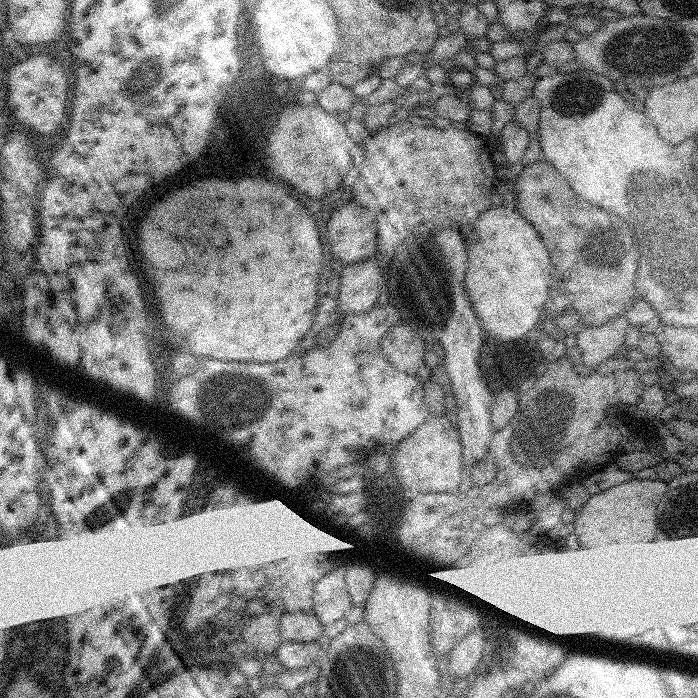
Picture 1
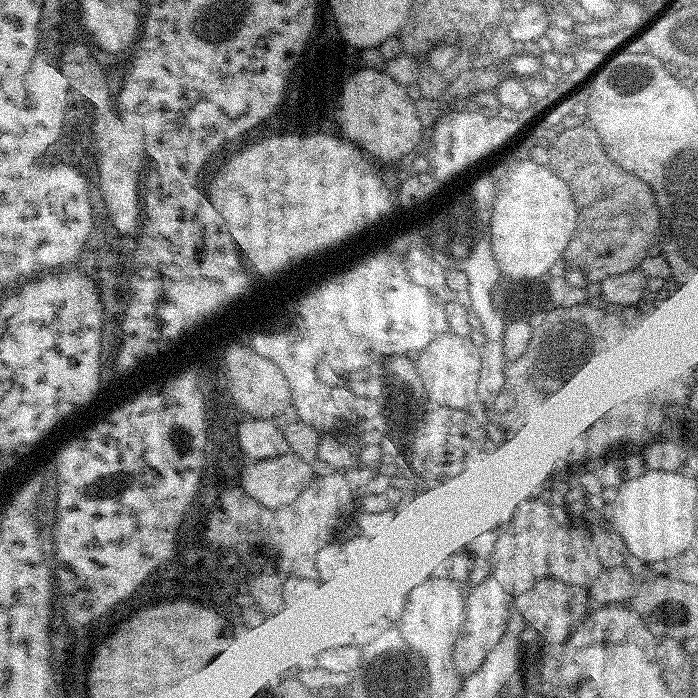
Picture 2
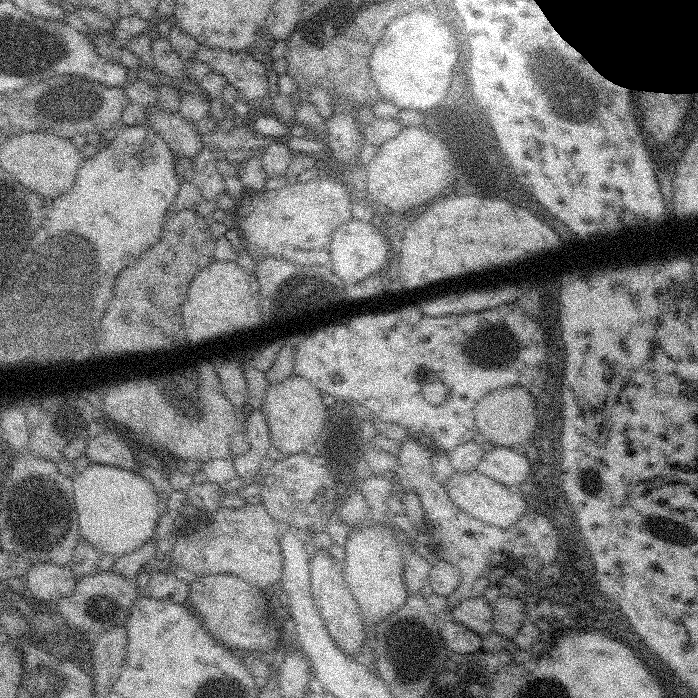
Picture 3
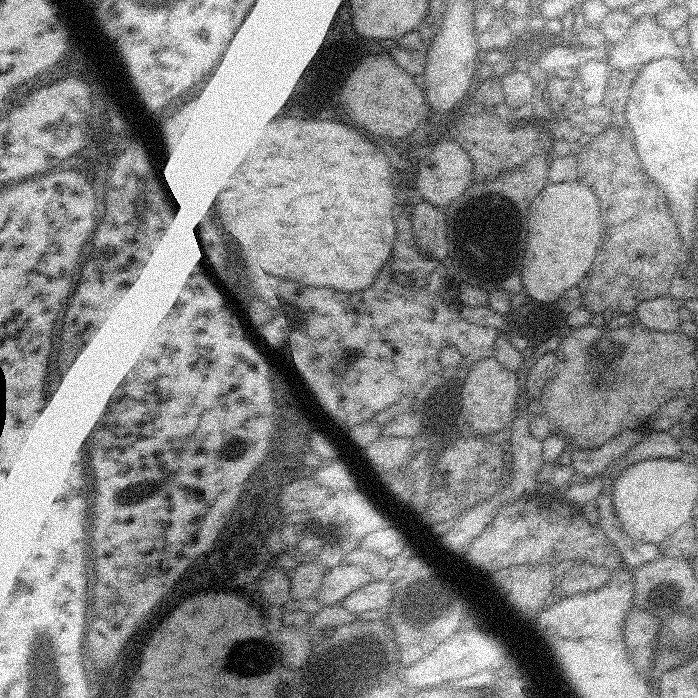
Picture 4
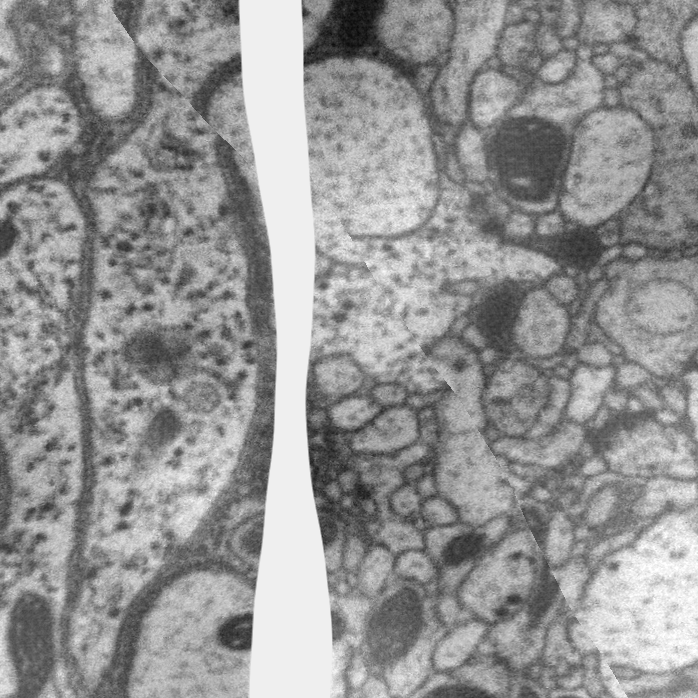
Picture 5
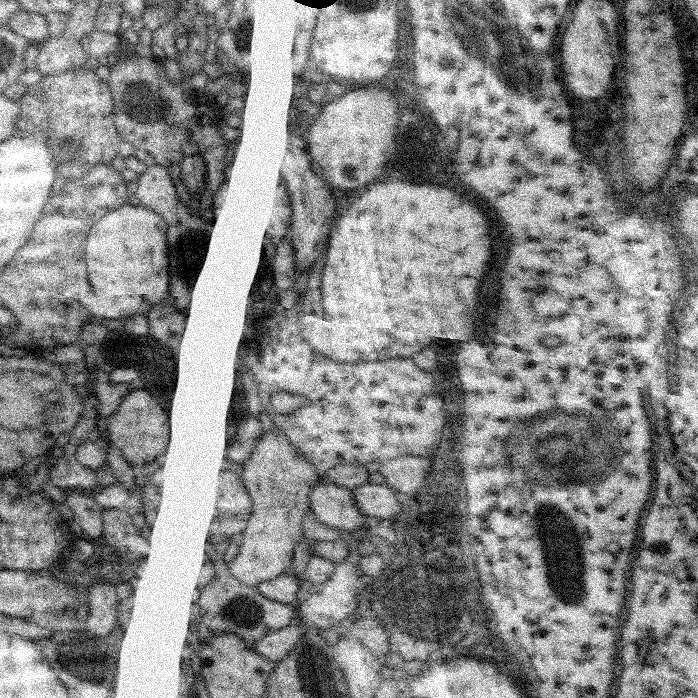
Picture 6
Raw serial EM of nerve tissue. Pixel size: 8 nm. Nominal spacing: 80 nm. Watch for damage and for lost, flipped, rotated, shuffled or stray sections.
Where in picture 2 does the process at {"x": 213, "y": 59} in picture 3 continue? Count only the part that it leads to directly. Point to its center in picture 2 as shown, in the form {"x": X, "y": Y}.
{"x": 532, "y": 22}

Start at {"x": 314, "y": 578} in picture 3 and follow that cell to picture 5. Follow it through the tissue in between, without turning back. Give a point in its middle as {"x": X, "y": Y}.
{"x": 500, "y": 582}

